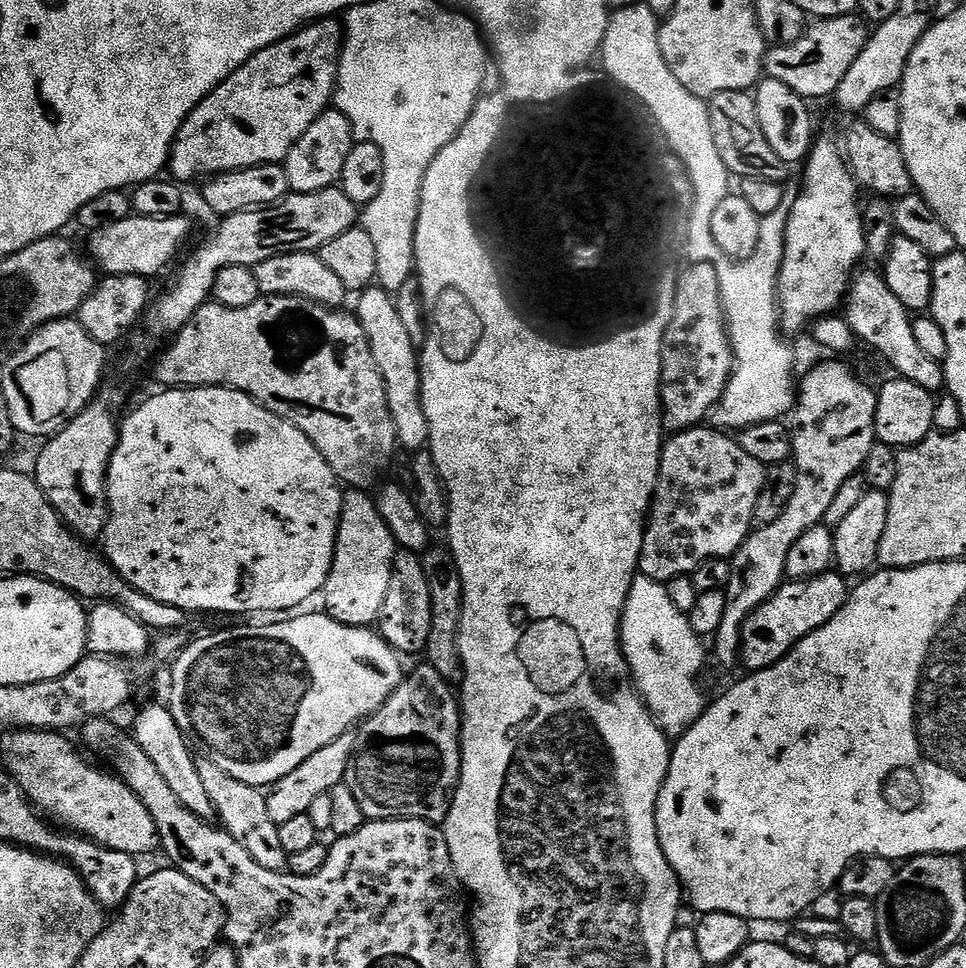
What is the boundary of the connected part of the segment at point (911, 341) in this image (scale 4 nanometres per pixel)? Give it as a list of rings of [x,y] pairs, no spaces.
[[[879,271],[863,272],[853,279],[842,308],[842,315],[852,327],[857,341],[861,345],[869,344],[896,371],[893,373],[899,379],[914,382],[914,386],[922,386],[922,390],[927,392],[939,393],[939,388],[946,384],[945,365],[939,360],[929,358],[922,351],[922,346],[914,338],[914,326],[908,308],[902,306],[898,294],[894,294],[894,290],[886,286],[883,275]]]

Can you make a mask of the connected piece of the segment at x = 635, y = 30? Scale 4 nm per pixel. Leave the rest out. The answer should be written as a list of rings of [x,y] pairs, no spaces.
[[[646,2],[615,9],[598,56],[601,61],[604,59],[604,68],[612,75],[609,76],[611,83],[644,105],[648,115],[664,133],[668,147],[684,165],[689,182],[693,186],[699,185],[700,172],[708,172],[704,176],[704,200],[705,205],[711,206],[722,202],[722,198],[729,193],[730,173],[722,158],[718,158],[718,146],[714,146],[714,130],[710,130],[705,97],[690,94],[690,90],[674,78],[670,66],[666,66],[666,58],[662,58],[661,23],[661,17],[656,16]]]

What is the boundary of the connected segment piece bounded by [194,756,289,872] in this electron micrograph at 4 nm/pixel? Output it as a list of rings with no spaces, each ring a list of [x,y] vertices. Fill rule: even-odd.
[[[206,756],[197,759],[194,774],[196,778],[199,778],[203,792],[222,820],[220,821],[221,825],[235,838],[235,841],[240,846],[245,846],[246,852],[260,866],[265,866],[271,872],[285,871],[289,856],[282,849],[282,842],[279,841],[279,825],[269,816],[267,795],[261,789],[231,778],[221,767]]]

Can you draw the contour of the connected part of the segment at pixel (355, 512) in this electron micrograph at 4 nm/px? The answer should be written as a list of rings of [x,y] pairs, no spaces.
[[[348,490],[344,492],[340,525],[336,535],[336,557],[332,560],[332,569],[322,589],[324,596],[323,611],[338,622],[355,628],[366,628],[375,625],[380,619],[382,602],[386,602],[386,589],[390,587],[390,570],[394,562],[394,554],[398,550],[395,538],[392,537],[382,514],[376,508],[376,501],[364,490]]]

